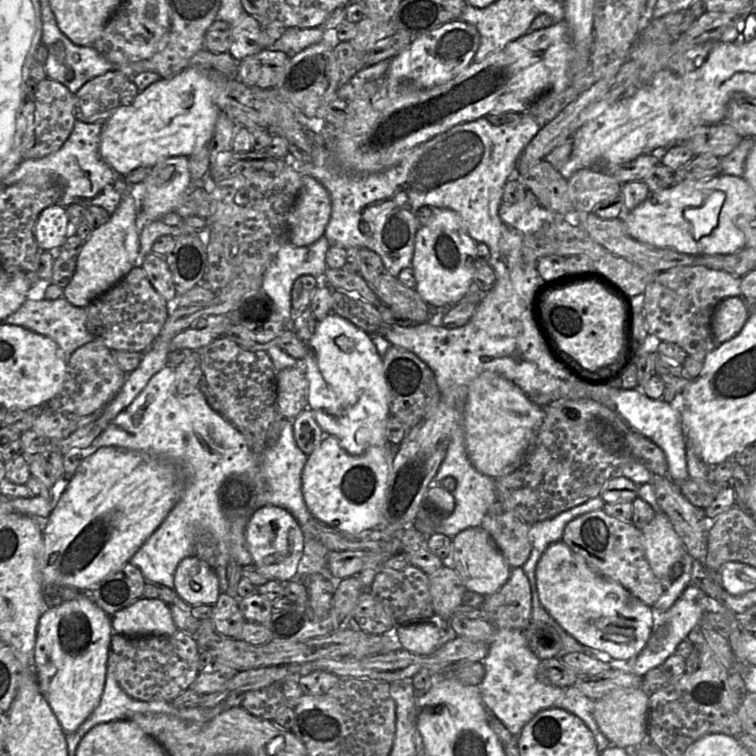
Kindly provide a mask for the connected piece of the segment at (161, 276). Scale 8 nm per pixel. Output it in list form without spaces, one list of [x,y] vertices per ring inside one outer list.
[[[150,253],[145,257],[141,267],[145,271],[154,289],[167,303],[173,303],[176,297],[176,287],[165,258]]]

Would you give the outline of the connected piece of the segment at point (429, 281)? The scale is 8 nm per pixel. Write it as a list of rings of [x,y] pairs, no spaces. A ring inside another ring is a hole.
[[[434,208],[430,220],[416,232],[411,267],[416,280],[415,290],[433,309],[446,309],[466,295],[478,267],[476,242],[468,235],[456,212]]]

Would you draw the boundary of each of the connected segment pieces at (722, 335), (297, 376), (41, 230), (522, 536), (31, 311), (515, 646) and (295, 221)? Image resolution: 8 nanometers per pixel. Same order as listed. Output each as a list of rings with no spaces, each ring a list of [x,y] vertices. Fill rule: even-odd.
[[[732,296],[723,299],[712,316],[712,332],[718,344],[738,335],[749,319],[749,312],[743,297]]]
[[[302,361],[298,362],[300,366],[284,368],[276,373],[276,412],[278,411],[285,419],[293,419],[306,409],[307,379]]]
[[[51,205],[42,210],[34,227],[39,249],[49,250],[61,246],[67,238],[68,221],[66,207]]]
[[[508,510],[501,515],[487,514],[481,527],[488,532],[512,569],[522,567],[528,560],[532,549],[530,525],[517,514]]]
[[[61,297],[56,300],[26,299],[20,308],[6,317],[2,323],[22,326],[52,339],[69,358],[76,349],[94,340],[94,336],[87,329],[86,322],[86,307],[76,307]]]
[[[497,629],[494,641],[490,644],[489,653],[482,661],[485,675],[479,685],[487,710],[492,712],[513,736],[517,737],[522,728],[539,711],[548,708],[565,709],[579,717],[587,725],[595,738],[599,753],[609,745],[613,745],[600,731],[594,719],[595,700],[585,696],[574,686],[557,687],[539,680],[540,662],[541,660],[530,650],[523,631]]]
[[[302,175],[301,188],[288,216],[288,239],[296,247],[308,246],[324,235],[331,216],[331,199],[315,178]]]

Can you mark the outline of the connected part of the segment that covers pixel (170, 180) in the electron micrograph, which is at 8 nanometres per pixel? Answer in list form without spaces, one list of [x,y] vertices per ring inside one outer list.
[[[186,156],[170,157],[151,168],[143,181],[141,210],[137,216],[138,237],[144,225],[175,212],[181,199],[189,194],[192,178],[188,159]]]

